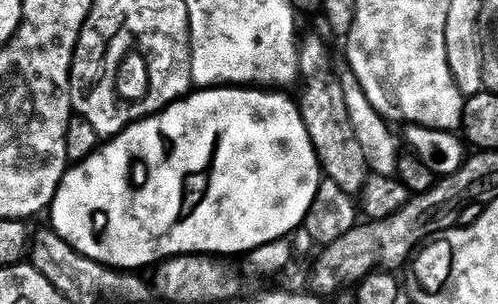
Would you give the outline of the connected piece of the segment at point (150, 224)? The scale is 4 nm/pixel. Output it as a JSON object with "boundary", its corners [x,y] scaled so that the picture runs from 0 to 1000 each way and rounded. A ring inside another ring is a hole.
{"boundary":[[[512,283],[412,289],[388,299],[367,329],[353,329],[327,368],[311,368],[289,395],[259,408],[237,444],[211,457],[193,497],[181,503],[169,526],[147,536],[129,569],[112,645],[104,655],[100,688],[104,760],[114,763],[159,842],[181,849],[227,888],[297,878],[303,885],[349,842],[424,836],[434,849],[460,849],[458,842],[474,842],[480,829],[504,836],[518,809],[534,809],[534,796],[584,780],[588,773],[584,763],[608,740],[616,697],[631,671],[633,641],[639,638],[647,595],[647,556],[600,352],[588,332],[584,342],[570,316],[576,313],[552,309],[548,299],[524,296]]]}

